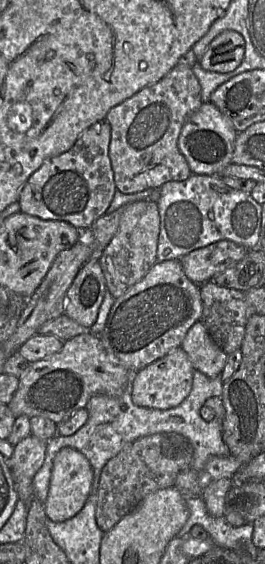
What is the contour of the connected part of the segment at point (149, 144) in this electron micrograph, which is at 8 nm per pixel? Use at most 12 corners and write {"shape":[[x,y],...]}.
{"shape":[[192,68],[111,108],[118,191],[185,181],[178,148],[203,104]]}

